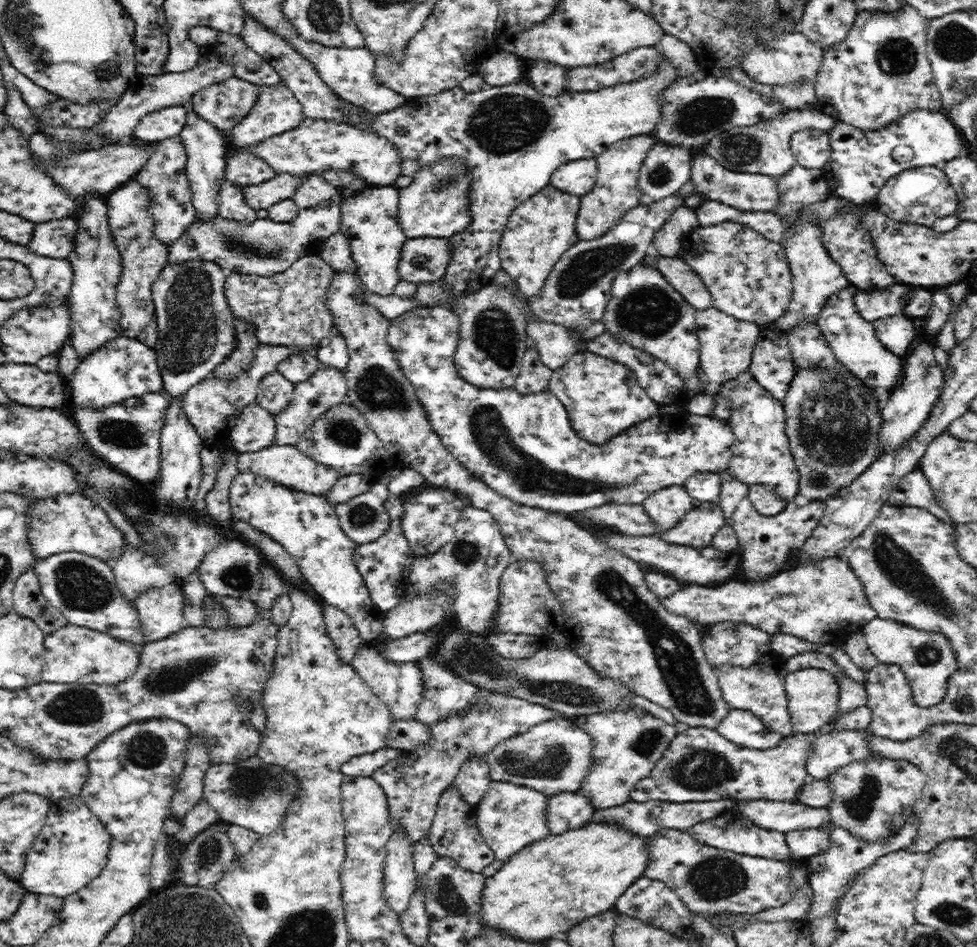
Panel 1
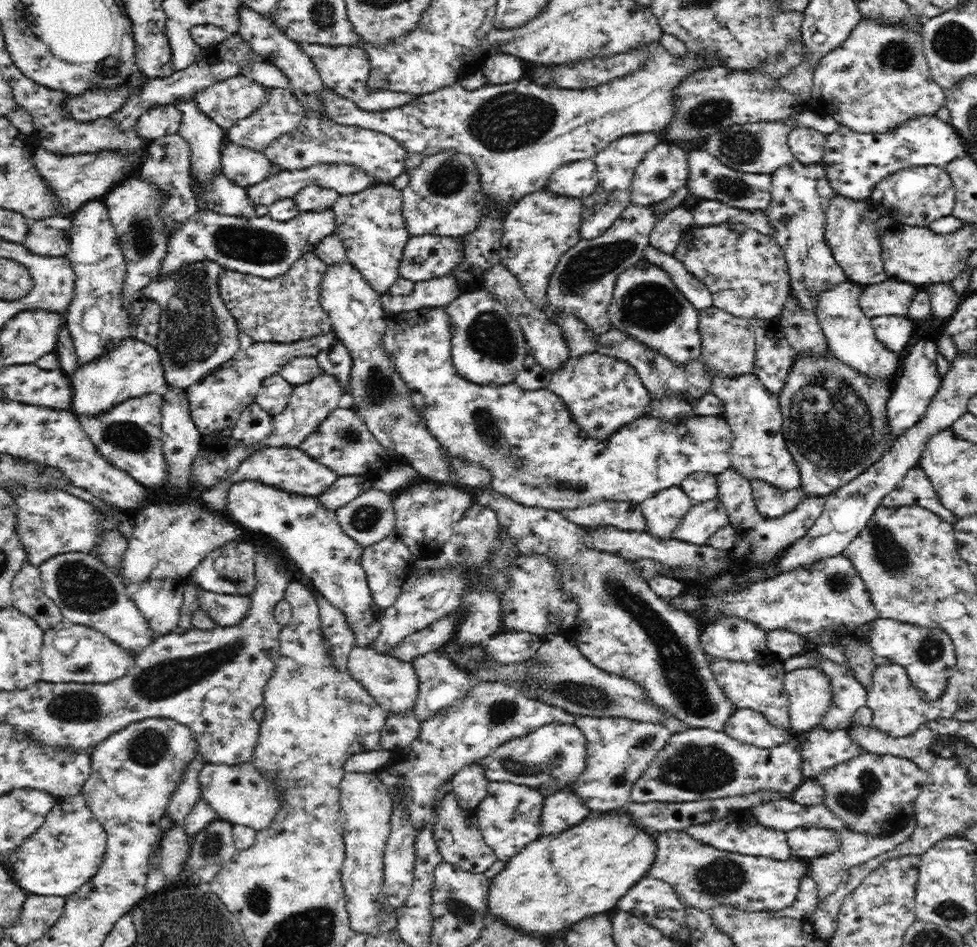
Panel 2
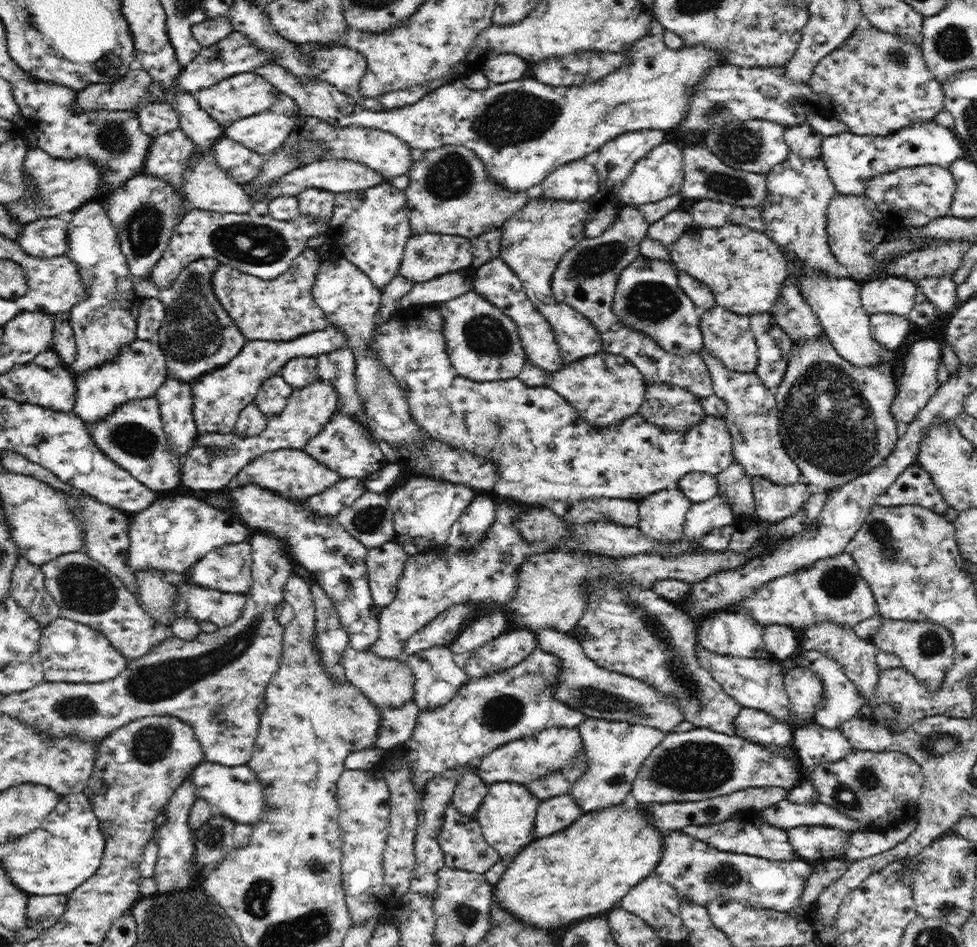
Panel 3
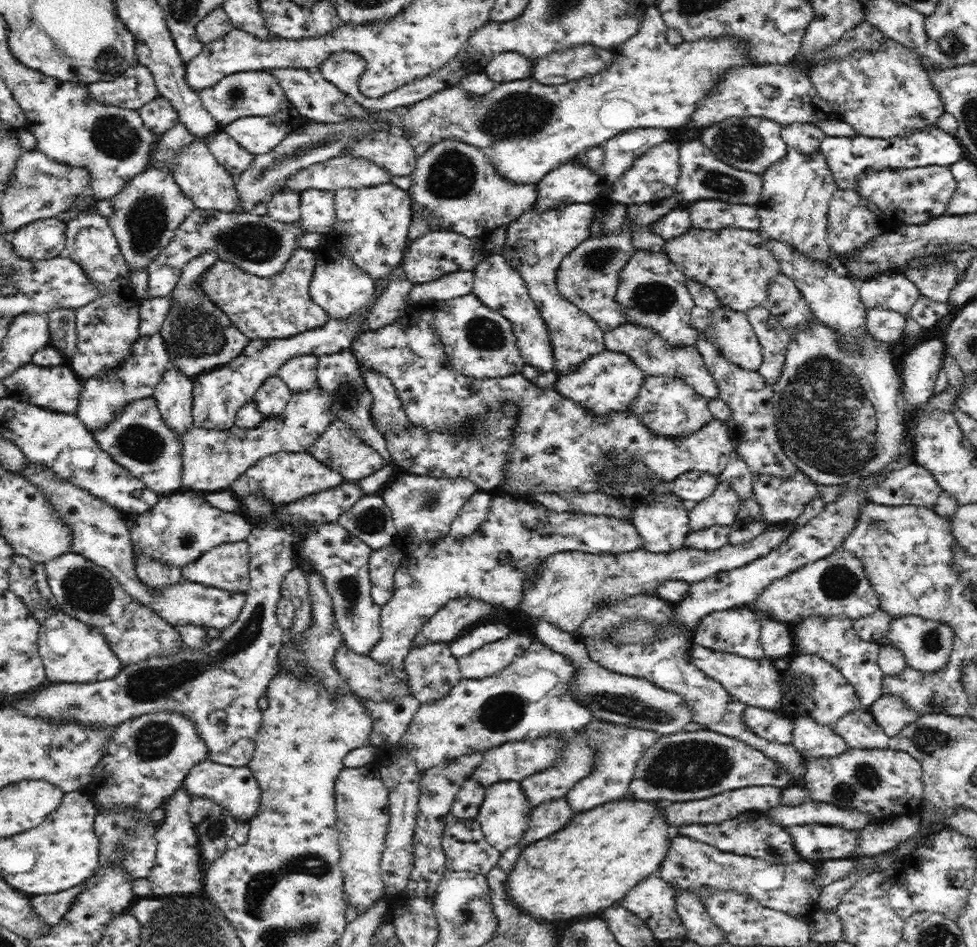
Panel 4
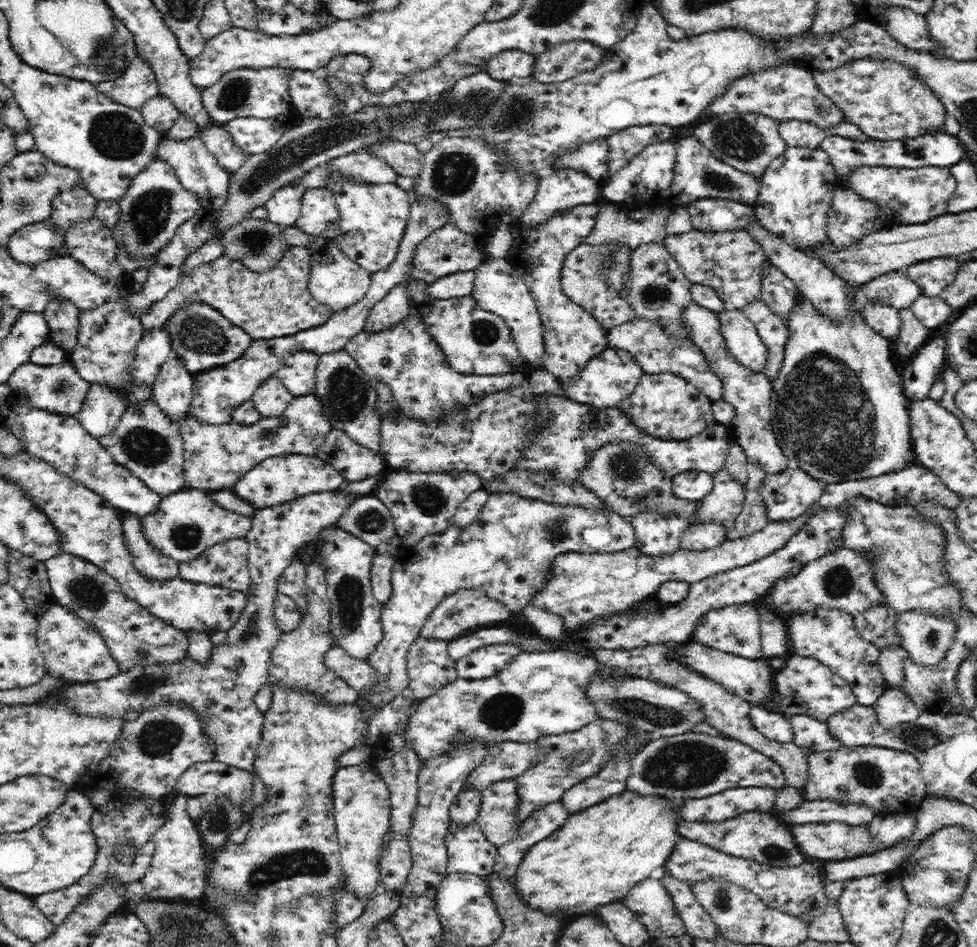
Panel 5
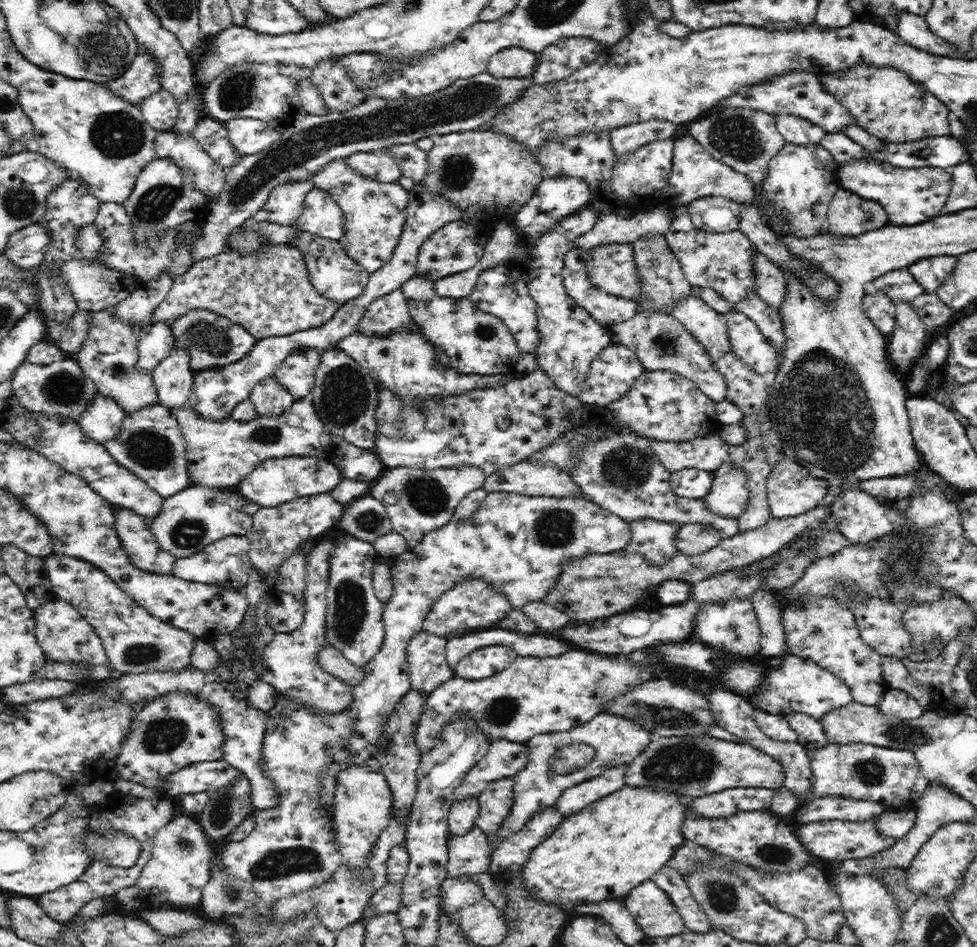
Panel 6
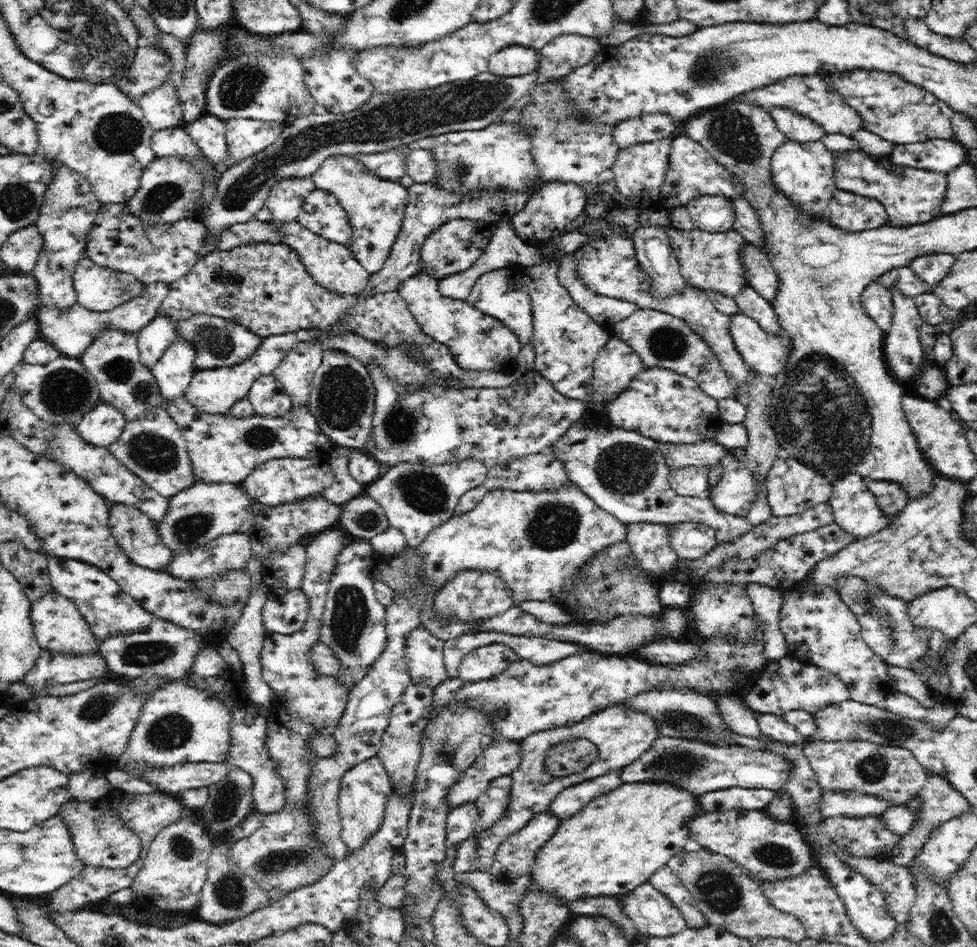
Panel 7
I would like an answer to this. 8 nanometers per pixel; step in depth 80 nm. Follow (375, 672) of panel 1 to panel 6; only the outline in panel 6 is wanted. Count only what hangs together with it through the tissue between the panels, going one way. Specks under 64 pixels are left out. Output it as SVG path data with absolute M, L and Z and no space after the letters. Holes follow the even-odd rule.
M326 644L318 646L315 657L316 663L322 667L322 670L332 674L337 679L342 679L351 686L358 684L364 678L364 672L358 672L358 669L354 669L333 646Z

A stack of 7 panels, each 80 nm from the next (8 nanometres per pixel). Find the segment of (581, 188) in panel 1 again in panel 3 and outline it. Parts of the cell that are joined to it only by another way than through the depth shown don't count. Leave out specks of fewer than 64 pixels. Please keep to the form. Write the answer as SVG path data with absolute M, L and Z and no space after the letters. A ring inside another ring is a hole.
M588 159L568 162L540 182L542 201L589 201L599 191L600 179Z

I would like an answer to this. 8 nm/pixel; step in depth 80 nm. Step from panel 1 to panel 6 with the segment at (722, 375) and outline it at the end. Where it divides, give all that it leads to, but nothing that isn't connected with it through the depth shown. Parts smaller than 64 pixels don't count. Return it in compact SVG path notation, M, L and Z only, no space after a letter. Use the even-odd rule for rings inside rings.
M732 310L725 315L734 353L758 375L778 373L785 348L778 347L773 339L766 338L757 323L743 312Z

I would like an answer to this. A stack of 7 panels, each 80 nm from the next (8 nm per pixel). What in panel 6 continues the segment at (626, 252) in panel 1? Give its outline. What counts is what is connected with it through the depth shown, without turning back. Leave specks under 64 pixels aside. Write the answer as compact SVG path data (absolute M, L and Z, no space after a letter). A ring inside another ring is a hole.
M571 248L564 256L561 275L566 292L586 309L598 324L607 329L632 318L640 308L634 301L590 288L586 273L583 272L579 250Z

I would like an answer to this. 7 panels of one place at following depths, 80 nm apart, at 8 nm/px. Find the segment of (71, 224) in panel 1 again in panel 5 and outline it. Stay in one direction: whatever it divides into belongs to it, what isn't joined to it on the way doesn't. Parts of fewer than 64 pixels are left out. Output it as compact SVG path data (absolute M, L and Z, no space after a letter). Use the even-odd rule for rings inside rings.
M48 221L23 226L12 233L7 241L8 254L23 265L34 266L50 259L50 254L58 250L62 235L50 226Z

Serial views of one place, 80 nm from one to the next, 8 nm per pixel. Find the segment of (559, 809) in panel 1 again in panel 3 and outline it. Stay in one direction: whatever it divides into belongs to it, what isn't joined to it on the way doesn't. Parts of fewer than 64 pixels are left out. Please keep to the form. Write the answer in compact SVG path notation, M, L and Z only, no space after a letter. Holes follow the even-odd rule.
M569 793L549 798L539 803L534 814L534 829L531 837L542 839L564 830L572 825L572 822L583 813L578 805L572 801Z

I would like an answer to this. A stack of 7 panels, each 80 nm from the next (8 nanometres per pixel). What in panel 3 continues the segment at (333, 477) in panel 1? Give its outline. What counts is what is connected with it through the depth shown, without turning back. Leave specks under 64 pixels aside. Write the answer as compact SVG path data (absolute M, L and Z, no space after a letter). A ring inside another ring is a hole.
M280 449L266 453L257 458L252 464L245 466L232 479L229 486L226 486L226 493L231 493L238 488L248 488L248 486L258 486L263 490L268 490L277 498L288 501L302 501L314 494L319 494L336 486L340 482L341 476L331 468L312 458L305 450Z

